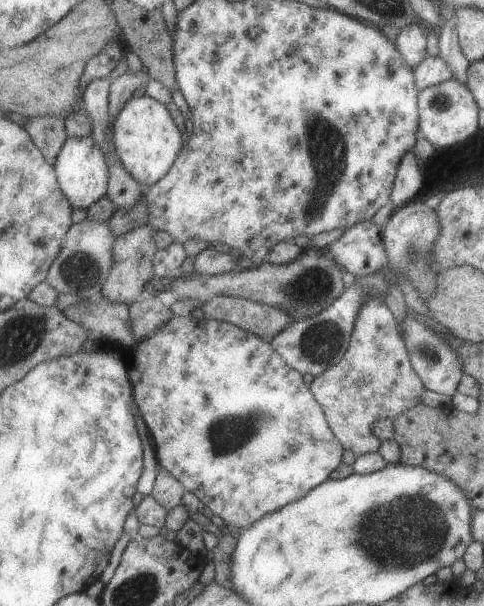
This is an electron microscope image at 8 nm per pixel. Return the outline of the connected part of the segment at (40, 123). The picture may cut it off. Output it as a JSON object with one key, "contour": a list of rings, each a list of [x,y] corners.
{"contour":[[[60,115],[34,116],[24,126],[50,164],[55,164],[57,156],[69,139],[67,118]]]}

